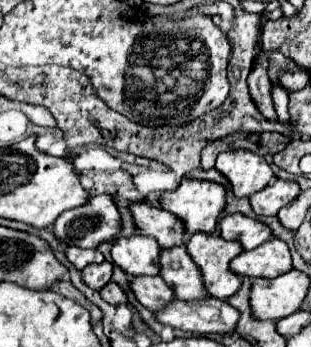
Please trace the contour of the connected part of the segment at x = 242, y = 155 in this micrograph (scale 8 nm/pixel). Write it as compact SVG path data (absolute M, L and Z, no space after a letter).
M227 150L217 156L217 170L223 172L235 196L251 196L273 180L273 170L259 154L251 150Z

